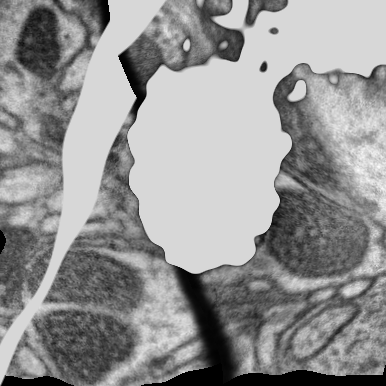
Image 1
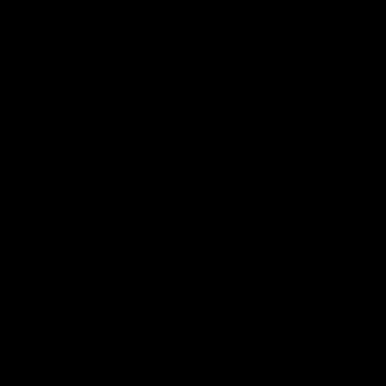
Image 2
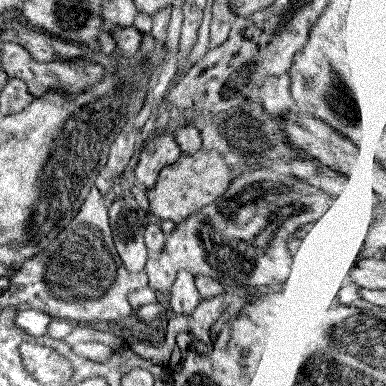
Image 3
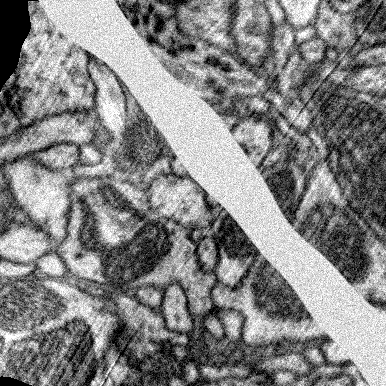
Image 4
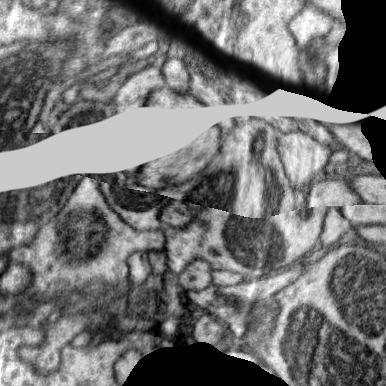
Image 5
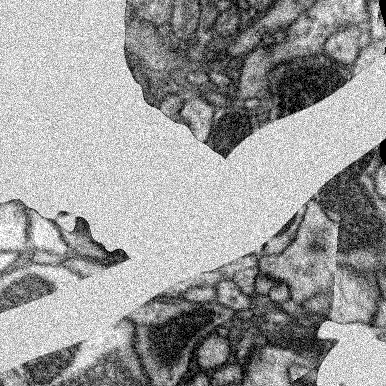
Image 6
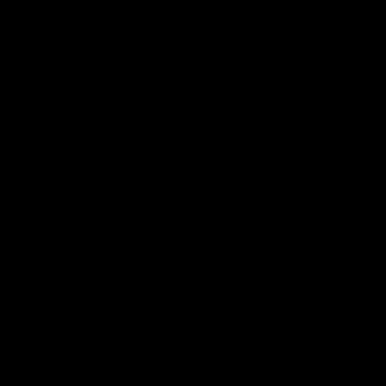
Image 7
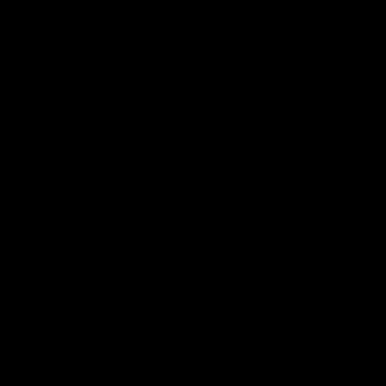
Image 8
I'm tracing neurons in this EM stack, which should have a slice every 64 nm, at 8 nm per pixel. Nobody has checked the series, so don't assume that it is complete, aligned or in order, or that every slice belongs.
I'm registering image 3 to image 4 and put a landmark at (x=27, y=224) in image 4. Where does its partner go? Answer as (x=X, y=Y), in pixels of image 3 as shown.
(x=385, y=257)

